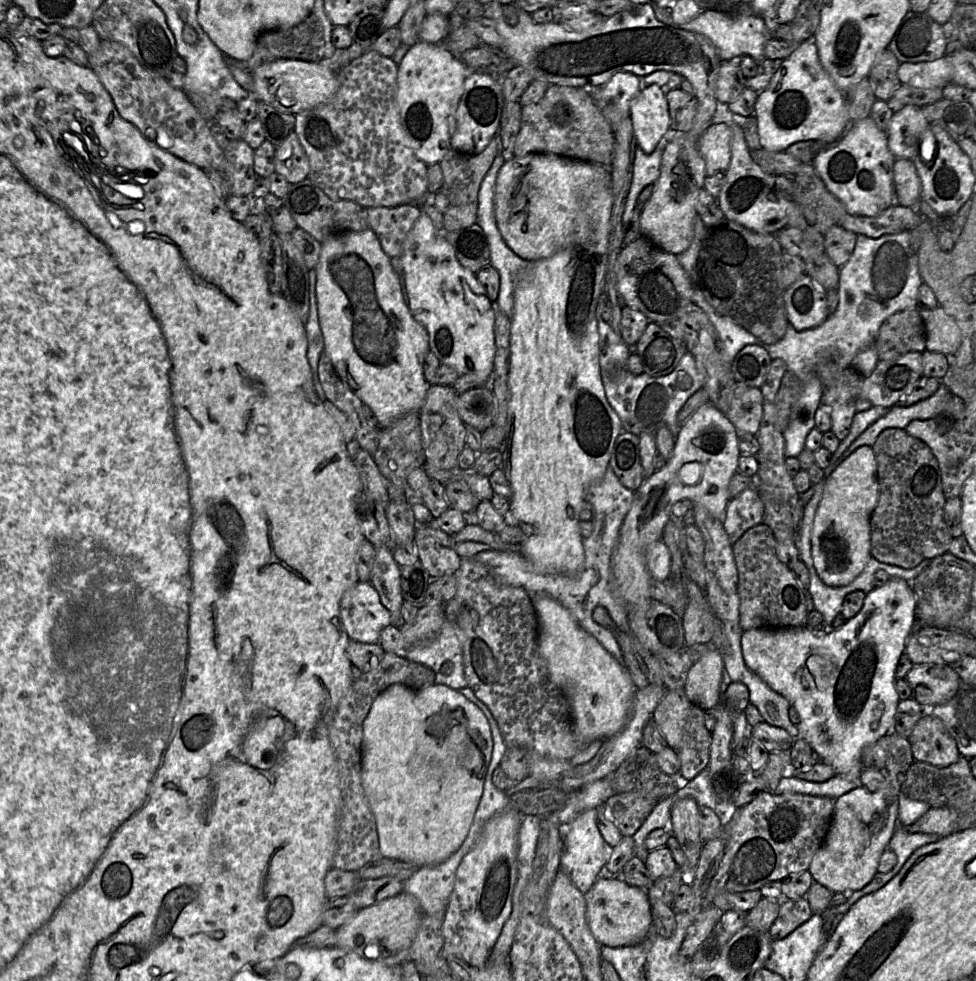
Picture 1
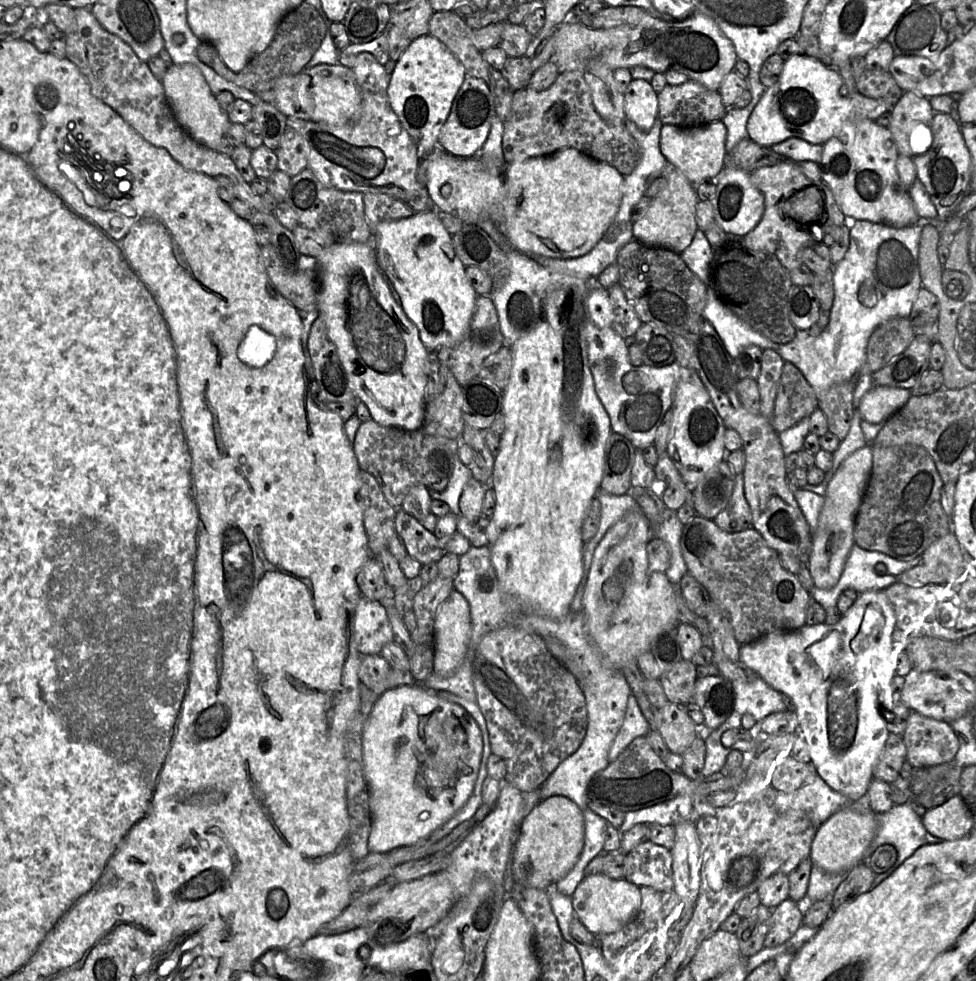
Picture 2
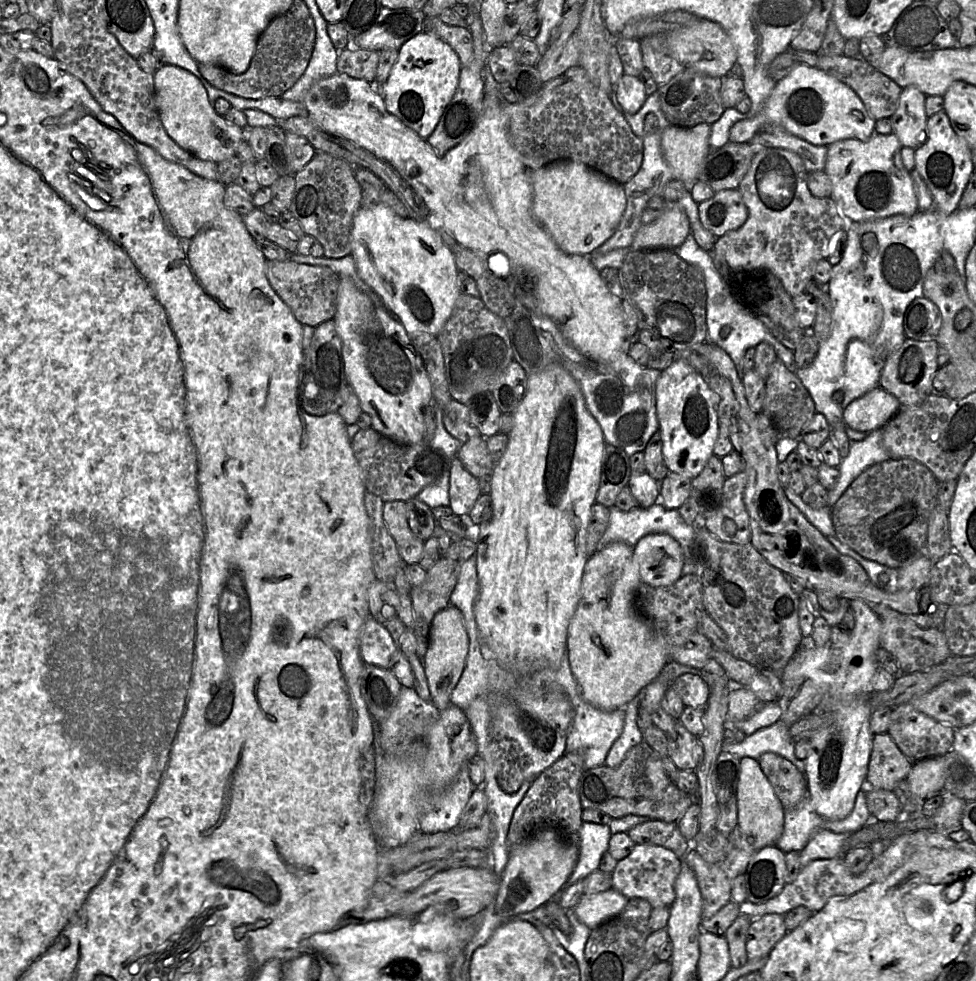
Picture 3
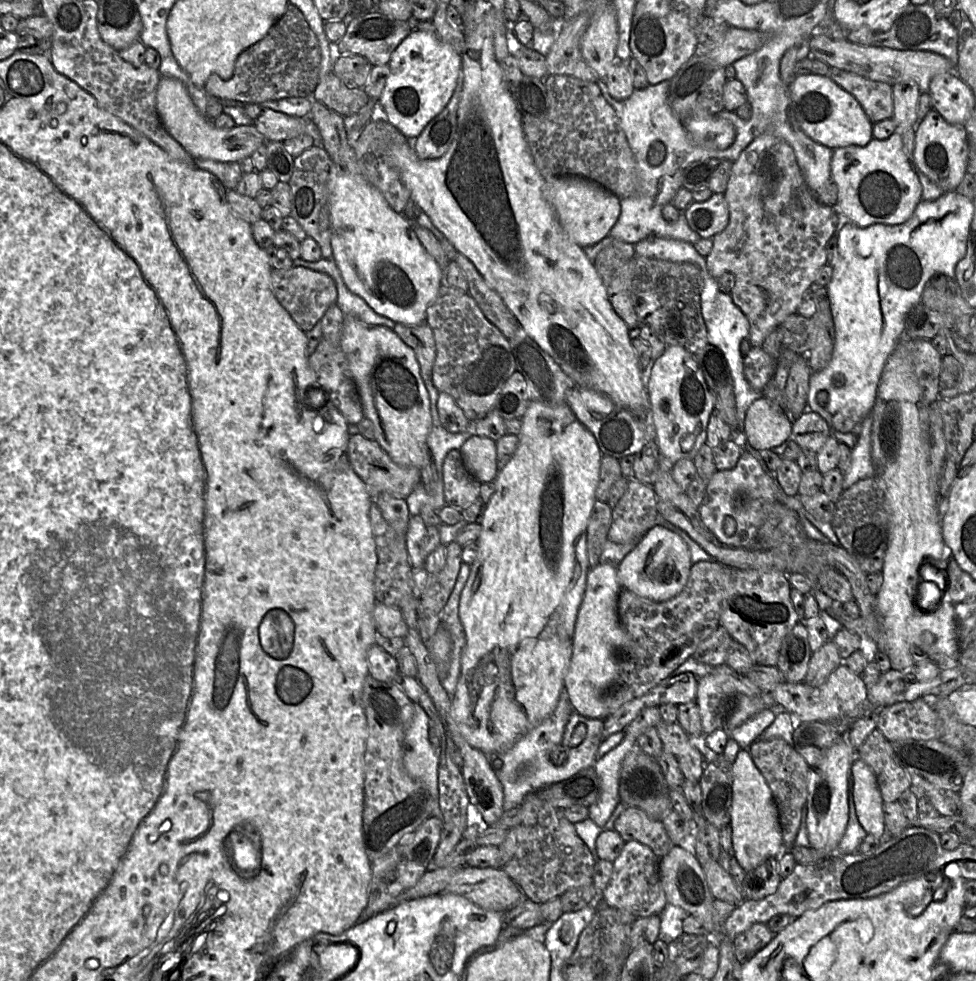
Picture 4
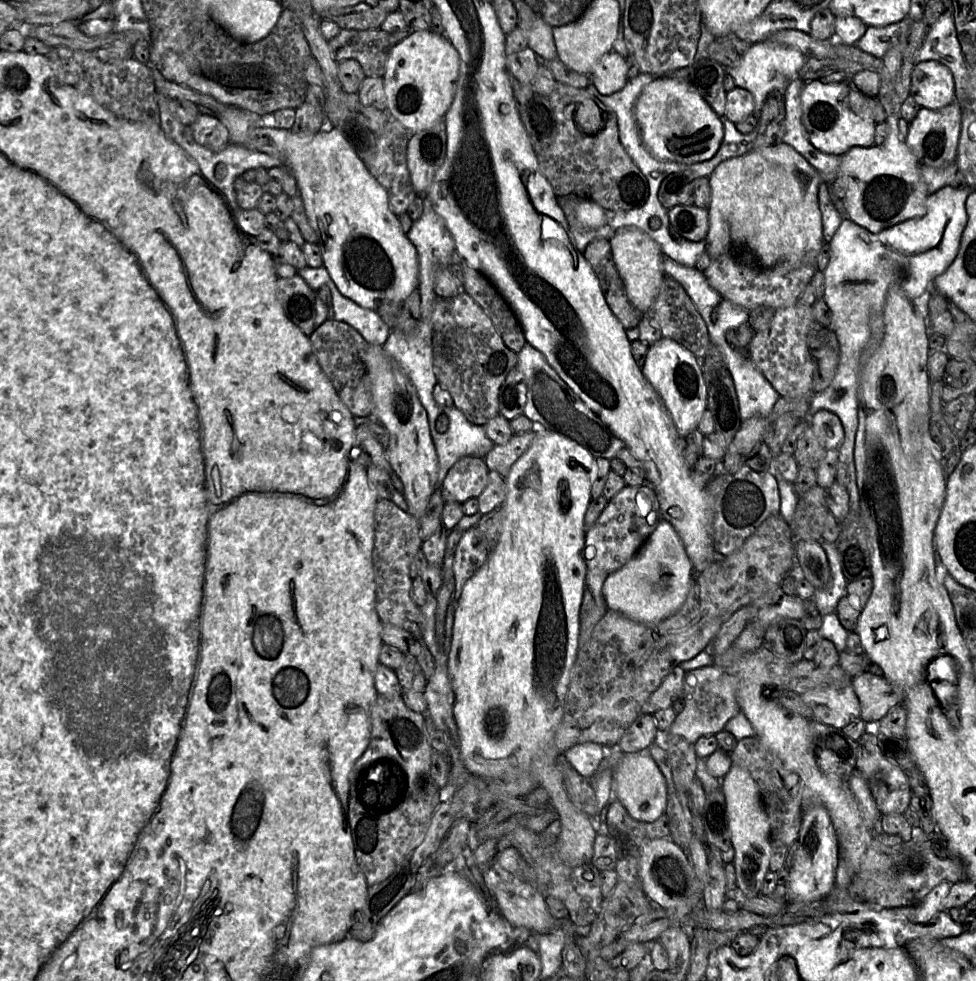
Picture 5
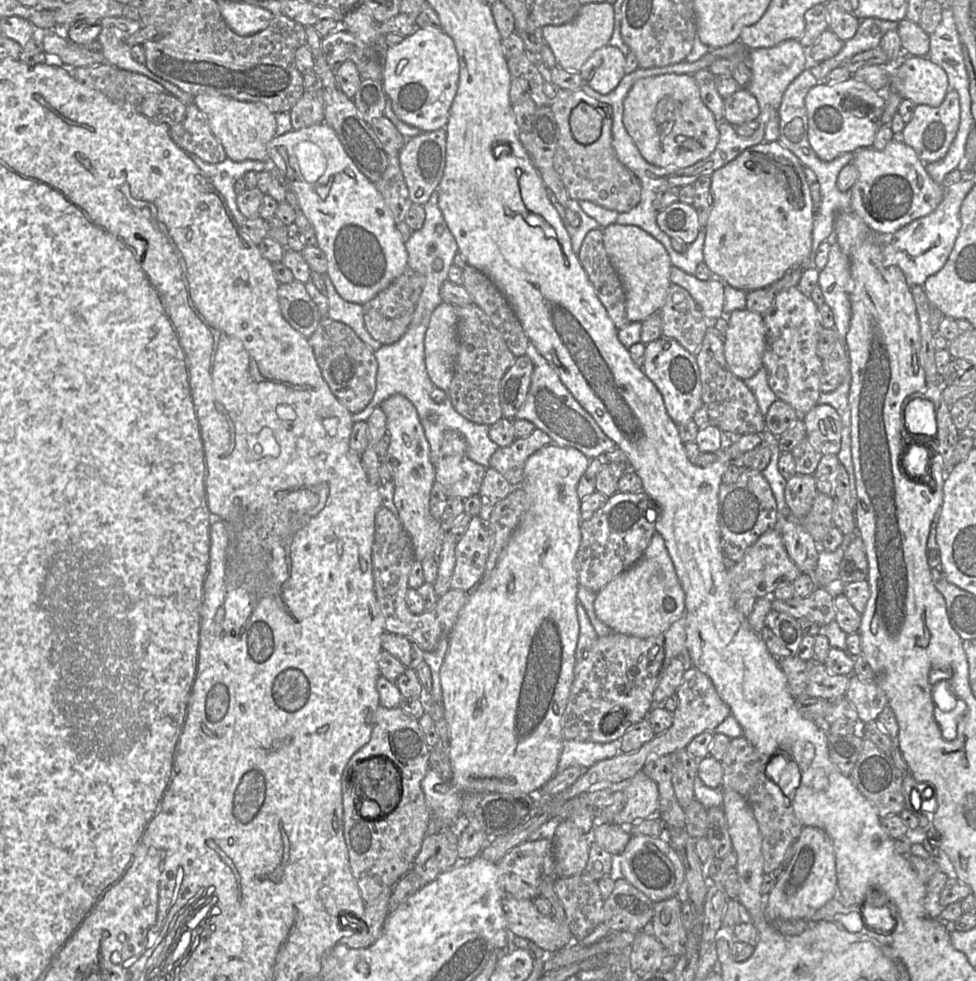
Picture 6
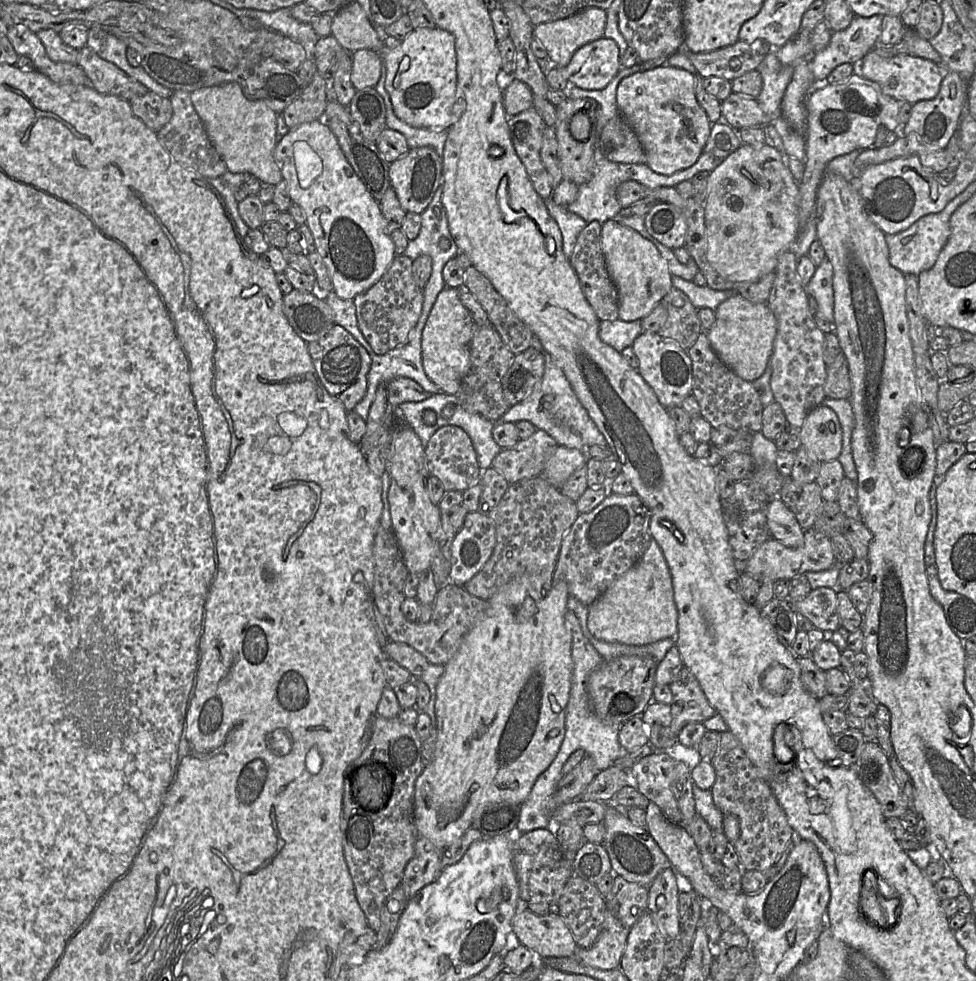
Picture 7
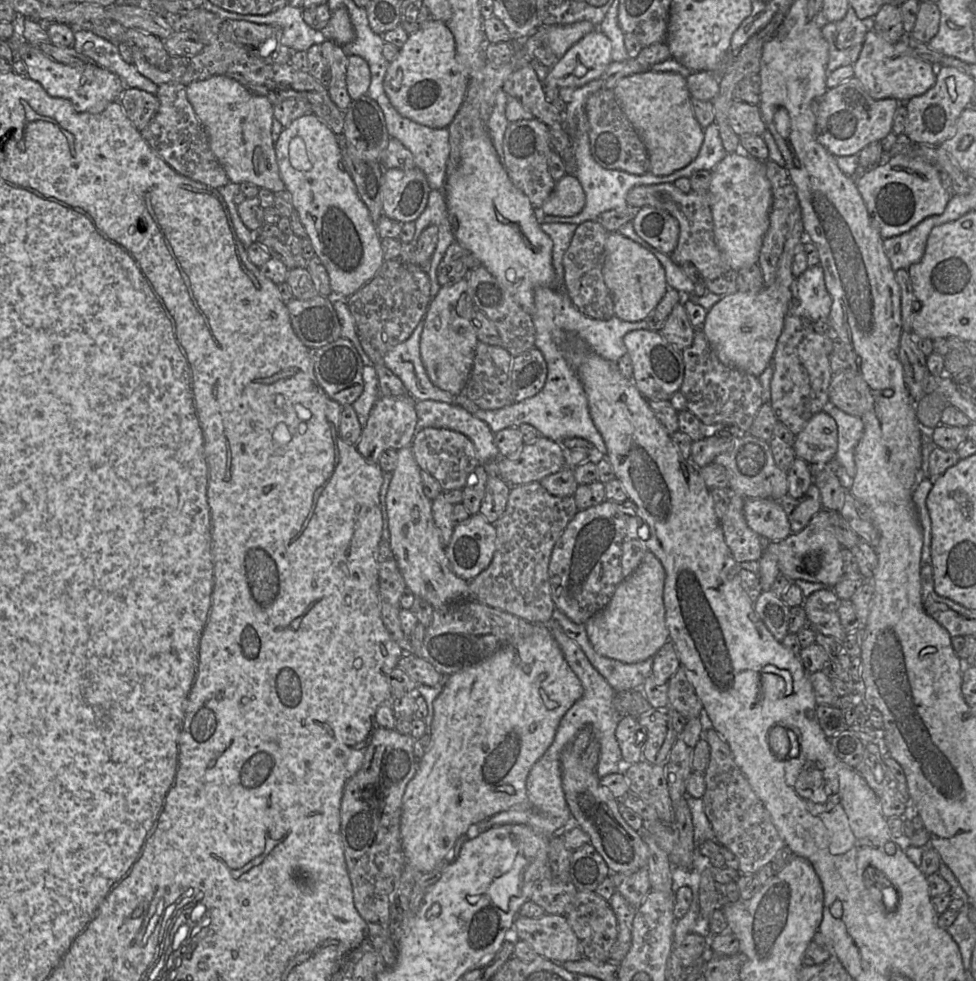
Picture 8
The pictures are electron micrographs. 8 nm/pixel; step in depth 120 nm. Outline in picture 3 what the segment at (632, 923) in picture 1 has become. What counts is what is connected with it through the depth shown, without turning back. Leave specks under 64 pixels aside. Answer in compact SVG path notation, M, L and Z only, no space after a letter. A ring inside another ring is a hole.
M611 888L603 892L583 895L574 911L578 919L590 930L618 915L629 899Z

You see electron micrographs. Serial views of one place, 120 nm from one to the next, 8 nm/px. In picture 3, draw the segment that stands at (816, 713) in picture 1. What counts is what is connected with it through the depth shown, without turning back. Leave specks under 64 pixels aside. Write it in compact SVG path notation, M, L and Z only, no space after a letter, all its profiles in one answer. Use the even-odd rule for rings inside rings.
M860 599L850 600L849 607L855 614L855 626L844 647L831 647L831 641L823 647L815 647L806 640L783 670L777 672L781 675L802 676L806 680L814 682L822 690L822 702L818 706L818 711L833 711L835 713L832 723L810 738L811 749L808 757L804 760L808 797L814 810L828 820L841 820L848 816L853 809L856 797L866 783L874 736L869 725L873 711L869 697L873 693L871 680L879 667L877 651L880 648L882 622L879 616Z

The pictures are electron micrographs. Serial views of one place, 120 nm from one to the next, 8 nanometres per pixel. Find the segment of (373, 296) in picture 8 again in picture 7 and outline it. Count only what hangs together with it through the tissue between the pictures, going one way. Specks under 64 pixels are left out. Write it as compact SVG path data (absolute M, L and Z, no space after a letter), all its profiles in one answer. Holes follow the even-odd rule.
M396 255L383 276L353 299L358 327L377 355L386 354L405 343L420 317L423 289L413 278L412 262L405 255Z

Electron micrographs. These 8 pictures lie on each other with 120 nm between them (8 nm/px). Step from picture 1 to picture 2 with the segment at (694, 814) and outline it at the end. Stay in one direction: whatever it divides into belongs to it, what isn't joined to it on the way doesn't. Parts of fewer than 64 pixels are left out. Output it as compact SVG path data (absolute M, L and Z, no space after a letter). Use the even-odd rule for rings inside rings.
M680 822L674 827L674 888L682 903L695 906L700 889L701 845L696 823Z

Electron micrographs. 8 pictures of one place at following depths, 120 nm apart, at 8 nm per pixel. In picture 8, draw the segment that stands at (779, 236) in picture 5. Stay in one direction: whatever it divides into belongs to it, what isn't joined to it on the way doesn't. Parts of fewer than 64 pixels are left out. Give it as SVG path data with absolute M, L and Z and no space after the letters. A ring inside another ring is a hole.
M743 152L727 154L712 170L709 203L715 242L730 267L737 272L745 266L758 264L772 205L771 184L766 176L765 161Z

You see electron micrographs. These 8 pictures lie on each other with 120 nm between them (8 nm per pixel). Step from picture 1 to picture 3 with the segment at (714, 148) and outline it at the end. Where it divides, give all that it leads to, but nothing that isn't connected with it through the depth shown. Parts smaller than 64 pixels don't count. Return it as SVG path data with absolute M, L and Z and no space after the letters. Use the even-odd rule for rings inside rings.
M711 124L694 127L669 125L661 136L661 149L674 179L688 186L697 181L700 167L711 151Z

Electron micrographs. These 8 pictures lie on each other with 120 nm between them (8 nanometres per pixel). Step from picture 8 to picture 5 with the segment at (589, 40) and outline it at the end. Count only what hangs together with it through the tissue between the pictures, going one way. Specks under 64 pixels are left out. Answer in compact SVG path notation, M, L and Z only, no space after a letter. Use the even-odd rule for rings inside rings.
M614 50L604 54L590 72L589 79L603 95L618 92L628 80L626 59Z

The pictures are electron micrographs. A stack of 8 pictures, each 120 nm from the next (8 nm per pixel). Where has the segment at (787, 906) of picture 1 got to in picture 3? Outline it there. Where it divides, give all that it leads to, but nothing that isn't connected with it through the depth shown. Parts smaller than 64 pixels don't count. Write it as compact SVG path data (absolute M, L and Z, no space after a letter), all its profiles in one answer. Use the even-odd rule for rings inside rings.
M770 913L753 919L746 936L748 961L768 956L786 933L787 929L782 914Z

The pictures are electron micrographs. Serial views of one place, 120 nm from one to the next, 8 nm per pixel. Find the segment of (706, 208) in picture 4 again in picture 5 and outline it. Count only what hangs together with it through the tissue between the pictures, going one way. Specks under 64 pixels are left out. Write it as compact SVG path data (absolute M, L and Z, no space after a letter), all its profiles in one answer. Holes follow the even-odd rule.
M676 205L669 209L668 220L685 240L697 242L707 237L709 230L707 209L694 205Z

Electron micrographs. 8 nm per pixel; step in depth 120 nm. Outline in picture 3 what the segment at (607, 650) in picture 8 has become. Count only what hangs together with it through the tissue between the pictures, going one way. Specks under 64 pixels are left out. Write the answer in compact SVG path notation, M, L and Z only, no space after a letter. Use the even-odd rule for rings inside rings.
M650 533L633 546L643 585L668 586L682 576L684 554L681 545L666 533Z

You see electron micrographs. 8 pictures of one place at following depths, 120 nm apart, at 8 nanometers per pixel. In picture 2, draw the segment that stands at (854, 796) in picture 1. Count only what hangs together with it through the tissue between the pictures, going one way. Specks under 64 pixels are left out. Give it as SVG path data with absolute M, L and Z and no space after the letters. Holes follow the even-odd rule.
M844 807L816 830L813 837L809 859L812 864L829 873L847 873L857 864L864 862L864 855L877 832L877 815L873 811L859 812Z

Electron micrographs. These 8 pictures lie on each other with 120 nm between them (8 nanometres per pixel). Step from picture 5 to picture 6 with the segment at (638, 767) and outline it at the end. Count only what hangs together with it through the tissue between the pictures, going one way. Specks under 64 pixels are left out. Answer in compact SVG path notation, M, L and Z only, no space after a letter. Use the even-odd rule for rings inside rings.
M642 770L627 780L622 785L622 789L626 797L626 804L622 811L608 822L630 826L639 820L658 816L659 791L657 783Z

